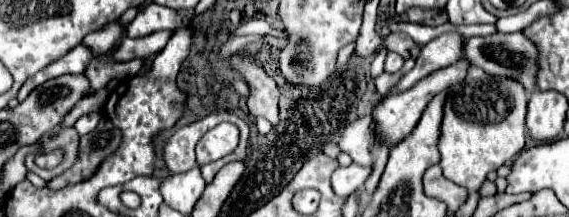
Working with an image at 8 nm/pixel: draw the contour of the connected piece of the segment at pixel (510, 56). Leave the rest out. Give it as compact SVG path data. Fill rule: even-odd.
M499 32L485 38L467 38L463 58L469 60L473 66L479 66L487 74L499 78L513 78L521 82L527 94L537 90L537 46L533 46L533 42L529 42L529 38L523 36L523 32L513 32L513 34Z

